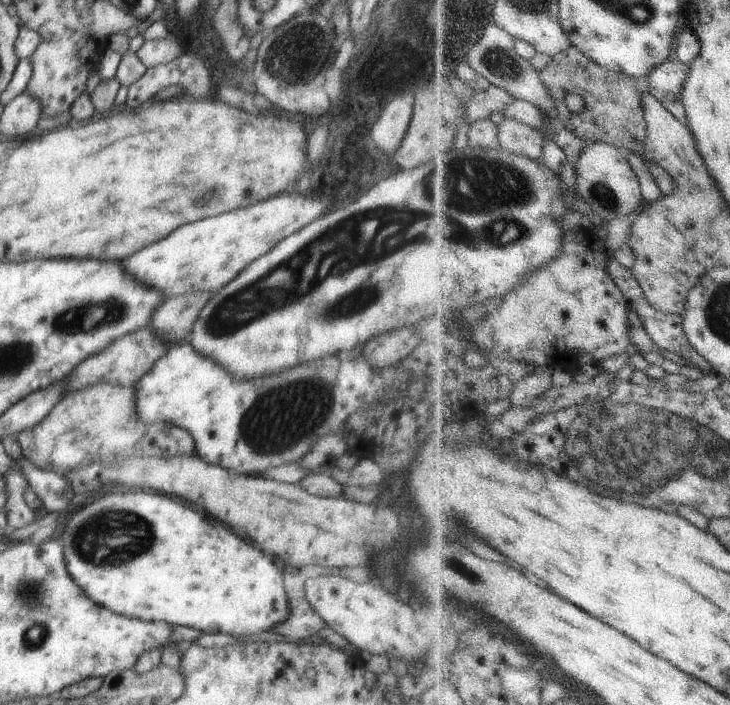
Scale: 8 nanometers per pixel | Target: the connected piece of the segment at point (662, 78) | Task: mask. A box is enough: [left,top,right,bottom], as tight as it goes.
[648,58,691,126]

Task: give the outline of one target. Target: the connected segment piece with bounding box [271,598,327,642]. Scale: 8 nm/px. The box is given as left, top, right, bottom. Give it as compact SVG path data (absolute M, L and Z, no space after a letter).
M296 598L296 600L292 600L292 614L288 620L274 626L271 630L288 637L288 640L292 642L298 642L298 640L306 640L306 638L318 634L320 629L326 626L326 622L312 610L310 602L306 602L304 598Z

